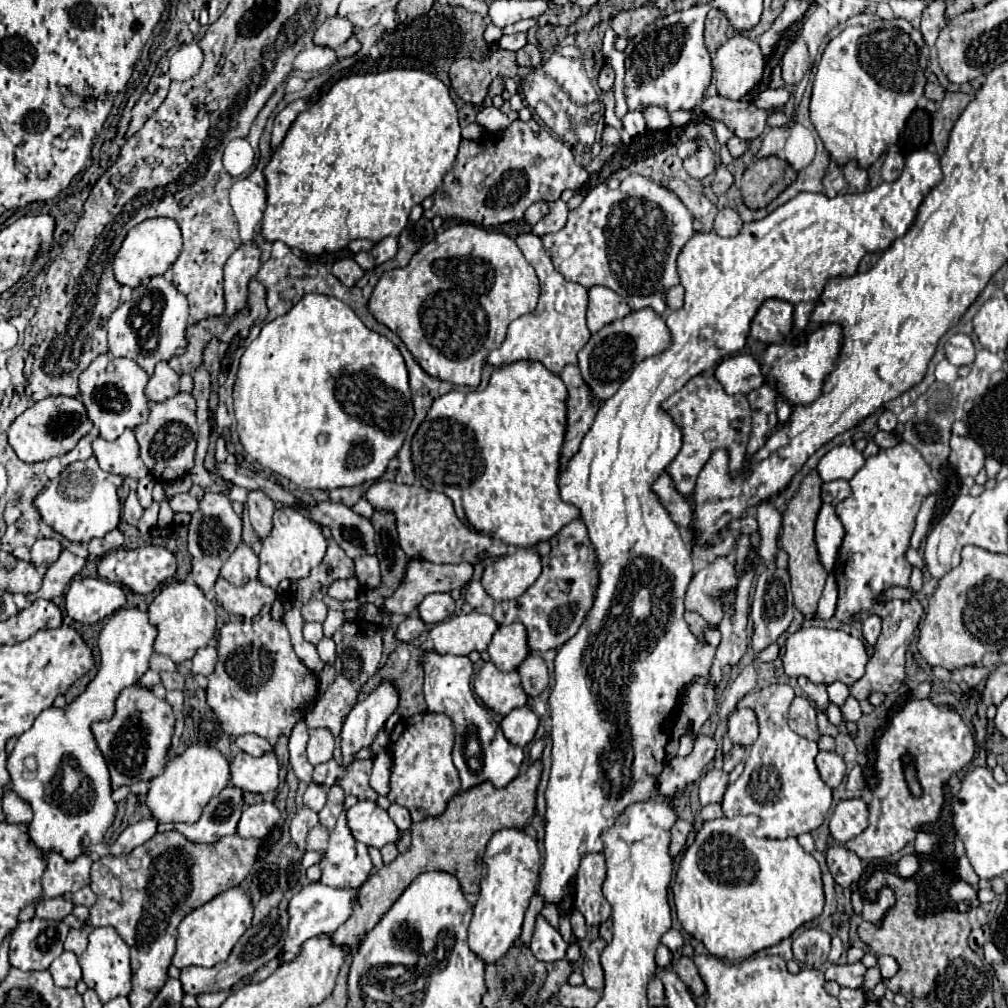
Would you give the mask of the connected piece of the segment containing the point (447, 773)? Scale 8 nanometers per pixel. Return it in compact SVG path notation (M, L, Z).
M419 713L407 719L399 719L389 735L387 751L391 755L391 791L387 799L399 803L411 811L413 823L427 817L439 817L453 795L459 791L459 773L451 759L453 747L453 723L441 713Z

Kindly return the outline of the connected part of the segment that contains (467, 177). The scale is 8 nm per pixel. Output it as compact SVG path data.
M535 119L523 123L513 121L505 131L493 133L487 139L481 141L469 141L463 139L459 147L457 161L453 169L445 175L443 187L439 187L433 195L433 207L425 211L427 219L439 217L455 217L467 223L475 223L481 227L493 227L509 221L517 221L523 217L525 209L537 201L555 201L565 189L581 189L583 183L589 179L589 173L575 163L571 147L563 143L561 139L555 139L543 125L539 125Z

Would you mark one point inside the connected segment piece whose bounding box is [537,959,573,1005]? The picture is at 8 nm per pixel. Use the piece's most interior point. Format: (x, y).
(558, 972)

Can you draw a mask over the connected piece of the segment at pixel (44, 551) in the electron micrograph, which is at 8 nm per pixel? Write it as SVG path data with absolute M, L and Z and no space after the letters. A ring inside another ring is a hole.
M37 539L35 545L31 547L31 563L35 567L39 565L49 567L51 563L55 563L59 553L61 553L61 545L55 539Z

